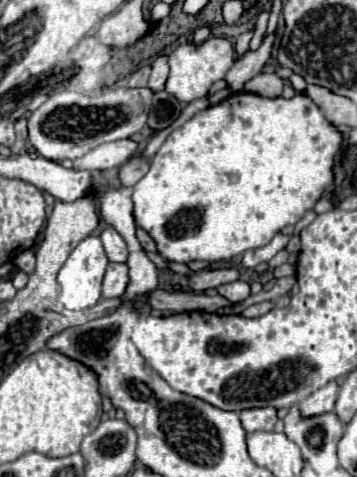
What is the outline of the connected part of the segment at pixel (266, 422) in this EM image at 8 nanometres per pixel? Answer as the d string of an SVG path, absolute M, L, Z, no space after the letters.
M263 407L263 409L249 409L239 413L241 425L247 433L253 431L273 431L277 423L277 411L273 407Z

